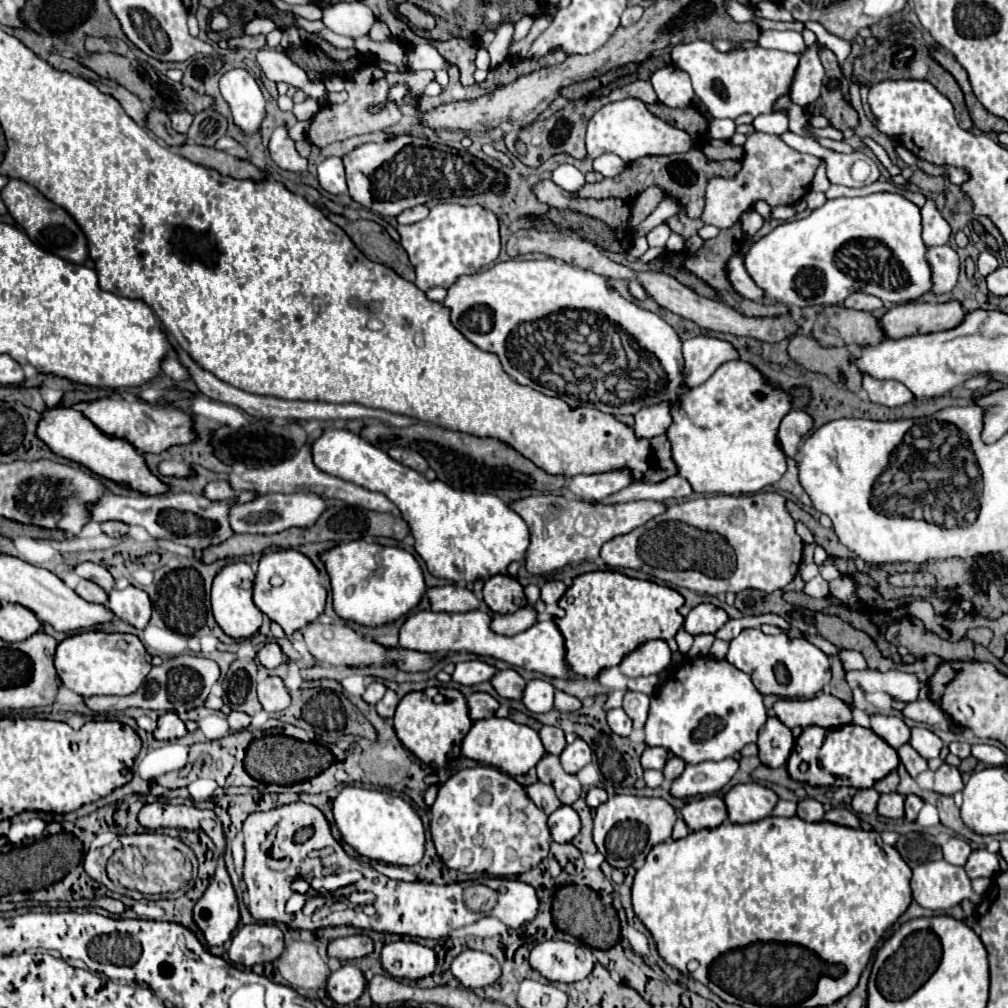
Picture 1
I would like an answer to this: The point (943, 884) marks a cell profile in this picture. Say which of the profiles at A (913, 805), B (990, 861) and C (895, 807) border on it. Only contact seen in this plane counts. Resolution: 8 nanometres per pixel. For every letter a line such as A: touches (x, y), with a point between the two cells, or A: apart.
A: apart
B: touches (966, 873)
C: apart

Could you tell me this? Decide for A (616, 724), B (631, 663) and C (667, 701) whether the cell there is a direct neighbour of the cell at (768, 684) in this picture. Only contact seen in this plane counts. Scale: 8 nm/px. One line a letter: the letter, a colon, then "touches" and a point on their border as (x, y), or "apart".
A: apart
B: apart
C: touches (745, 673)

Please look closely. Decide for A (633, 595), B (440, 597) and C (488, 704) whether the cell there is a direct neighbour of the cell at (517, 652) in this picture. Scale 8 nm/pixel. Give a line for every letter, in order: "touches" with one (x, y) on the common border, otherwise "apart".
A: touches (565, 649)
B: touches (455, 612)
C: apart

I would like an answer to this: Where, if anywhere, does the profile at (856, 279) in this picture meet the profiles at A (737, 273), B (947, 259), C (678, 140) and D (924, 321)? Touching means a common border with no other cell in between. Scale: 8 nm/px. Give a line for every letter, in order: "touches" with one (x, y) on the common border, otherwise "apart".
A: touches (755, 281)
B: touches (929, 269)
C: apart
D: touches (900, 302)

